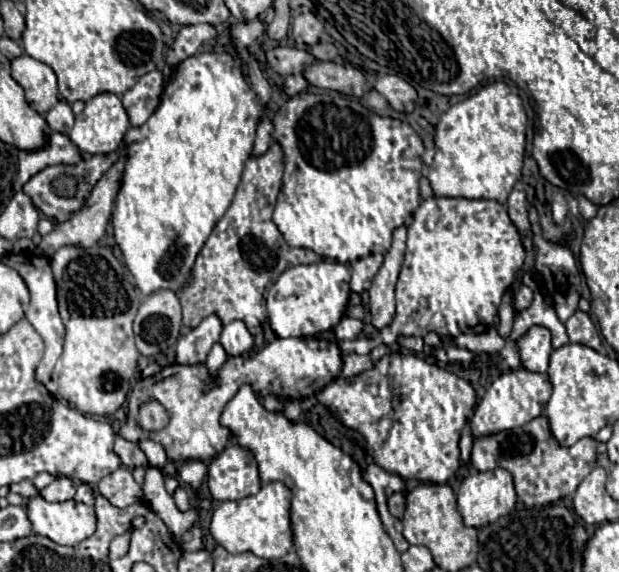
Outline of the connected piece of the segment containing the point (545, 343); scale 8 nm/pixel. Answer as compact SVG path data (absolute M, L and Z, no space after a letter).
M542 326L530 328L518 340L518 350L520 350L522 366L526 370L546 374L548 372L548 362L550 362L550 352L552 352L552 334L550 334L550 330L542 328Z

